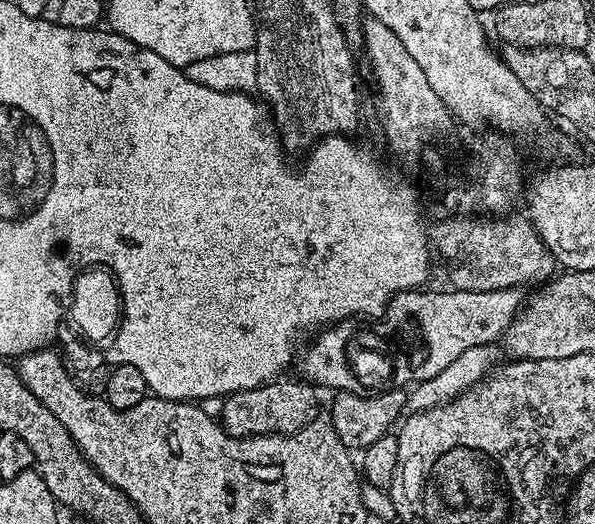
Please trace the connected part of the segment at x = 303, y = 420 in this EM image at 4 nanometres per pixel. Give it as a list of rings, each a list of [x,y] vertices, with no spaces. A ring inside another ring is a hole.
[[[280,379],[270,385],[253,387],[249,391],[237,391],[223,398],[221,424],[234,437],[260,437],[270,433],[296,433],[304,429],[313,418],[320,416],[316,386],[302,380]]]

